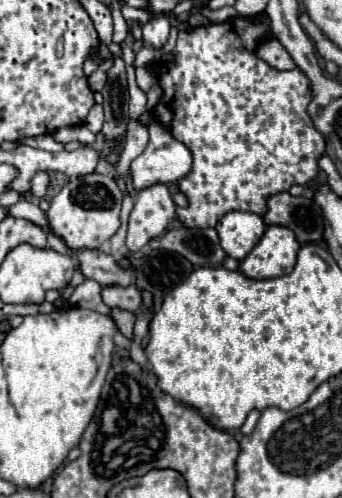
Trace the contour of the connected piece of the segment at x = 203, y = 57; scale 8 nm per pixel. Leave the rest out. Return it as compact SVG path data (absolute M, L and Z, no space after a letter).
M236 17L236 19L230 19L230 21L220 23L220 25L216 25L216 23L202 25L202 27L196 27L192 31L188 31L188 33L178 33L178 41L176 41L176 49L174 49L176 63L152 65L152 69L158 73L160 85L164 89L164 95L162 95L160 103L158 103L158 107L154 109L154 115L158 117L160 123L164 123L166 127L172 129L176 139L180 139L182 143L188 143L188 147L192 149L192 155L194 155L192 171L184 179L180 179L180 191L188 197L188 207L186 209L180 209L180 207L176 209L178 219L186 227L214 227L216 219L220 219L220 215L224 215L224 211L250 211L250 213L260 215L260 211L264 211L264 199L268 199L268 195L274 195L276 191L288 191L294 183L306 185L318 173L318 157L324 153L324 137L312 127L312 121L308 119L308 113L306 113L306 107L308 107L308 103L312 99L308 77L300 69L276 71L268 63L254 57L258 41L268 39L268 37L272 37L272 33L268 31L268 21L258 23L258 21L252 21L252 19Z

